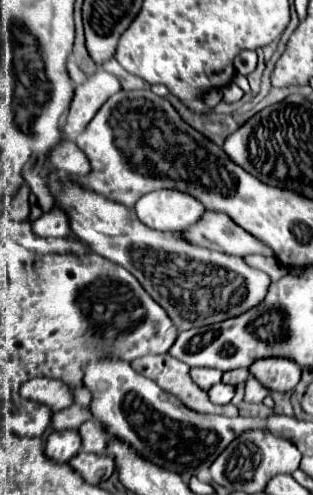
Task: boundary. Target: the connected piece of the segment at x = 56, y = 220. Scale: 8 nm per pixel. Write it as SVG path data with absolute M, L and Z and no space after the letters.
M54 205L48 213L44 213L38 221L32 223L32 229L36 235L40 237L70 237L70 239L78 239L74 235L74 231L70 229L68 223L68 215L64 209L60 209L58 205Z

